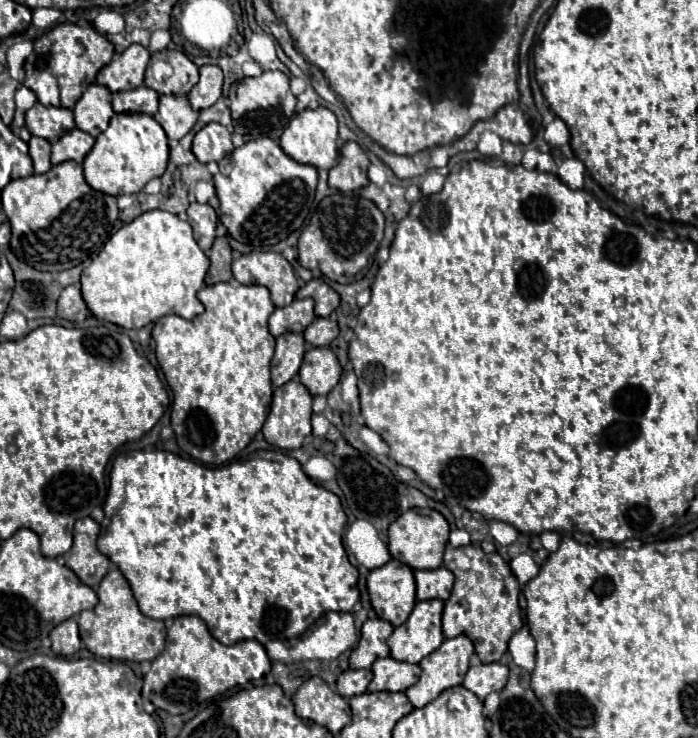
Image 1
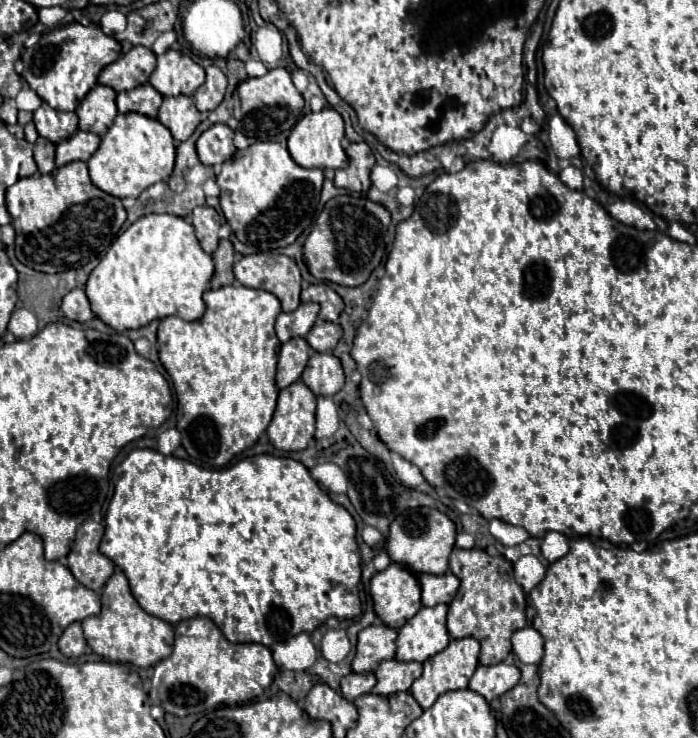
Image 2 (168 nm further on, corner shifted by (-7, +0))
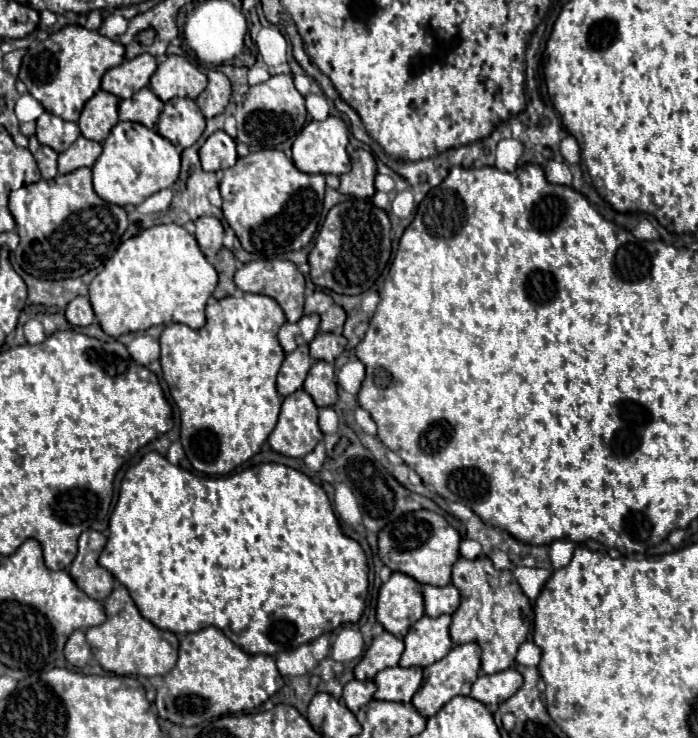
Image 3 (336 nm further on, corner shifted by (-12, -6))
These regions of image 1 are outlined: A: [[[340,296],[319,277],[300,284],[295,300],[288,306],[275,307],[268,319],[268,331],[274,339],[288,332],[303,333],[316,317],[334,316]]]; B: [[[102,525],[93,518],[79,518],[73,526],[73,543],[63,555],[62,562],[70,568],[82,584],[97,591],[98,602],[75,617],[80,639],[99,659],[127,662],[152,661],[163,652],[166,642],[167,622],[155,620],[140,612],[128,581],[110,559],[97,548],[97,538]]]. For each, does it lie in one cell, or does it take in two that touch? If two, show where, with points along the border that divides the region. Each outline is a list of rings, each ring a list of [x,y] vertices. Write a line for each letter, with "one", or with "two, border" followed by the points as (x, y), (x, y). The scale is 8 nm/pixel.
A: two, border (295, 299), (309, 297), (314, 302), (313, 311), (317, 316)
B: two, border (112, 564), (96, 586), (96, 589)

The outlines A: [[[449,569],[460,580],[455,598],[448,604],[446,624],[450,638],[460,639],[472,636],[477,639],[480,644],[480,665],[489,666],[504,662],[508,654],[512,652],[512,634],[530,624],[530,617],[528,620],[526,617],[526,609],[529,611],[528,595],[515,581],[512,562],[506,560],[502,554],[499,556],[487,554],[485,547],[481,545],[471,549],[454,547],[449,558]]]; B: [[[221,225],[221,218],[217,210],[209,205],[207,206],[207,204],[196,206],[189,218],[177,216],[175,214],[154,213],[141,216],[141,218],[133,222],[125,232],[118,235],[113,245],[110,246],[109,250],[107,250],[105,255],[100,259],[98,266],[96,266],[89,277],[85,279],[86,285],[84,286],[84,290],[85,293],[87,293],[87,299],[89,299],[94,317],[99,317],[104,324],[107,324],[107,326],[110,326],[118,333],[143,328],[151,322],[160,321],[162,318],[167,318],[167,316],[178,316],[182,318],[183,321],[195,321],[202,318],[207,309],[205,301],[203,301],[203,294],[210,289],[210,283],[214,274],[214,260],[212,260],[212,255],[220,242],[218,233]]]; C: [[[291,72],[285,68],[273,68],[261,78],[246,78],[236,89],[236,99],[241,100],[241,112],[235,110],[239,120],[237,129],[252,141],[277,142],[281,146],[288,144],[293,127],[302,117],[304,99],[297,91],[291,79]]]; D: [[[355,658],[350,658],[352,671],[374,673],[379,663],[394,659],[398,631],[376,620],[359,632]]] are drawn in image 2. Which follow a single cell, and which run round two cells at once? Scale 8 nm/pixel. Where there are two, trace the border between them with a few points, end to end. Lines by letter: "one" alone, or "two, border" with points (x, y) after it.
A: one
B: two, border (189, 218), (188, 220), (194, 228), (196, 239), (211, 255)
C: one
D: one

